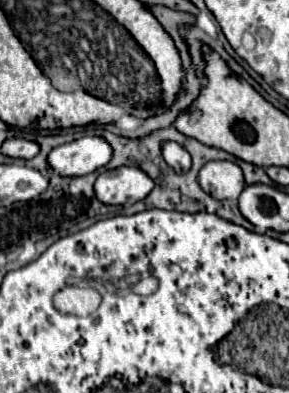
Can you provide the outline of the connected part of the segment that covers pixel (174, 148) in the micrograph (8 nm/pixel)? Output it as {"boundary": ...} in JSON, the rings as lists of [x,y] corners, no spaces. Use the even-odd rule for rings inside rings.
{"boundary":[[[177,143],[163,145],[163,159],[175,173],[187,173],[191,169],[191,155]]]}

